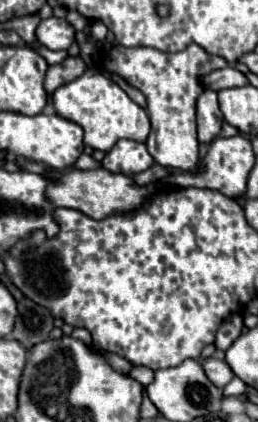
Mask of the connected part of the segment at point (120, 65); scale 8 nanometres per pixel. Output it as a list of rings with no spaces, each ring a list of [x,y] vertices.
[[[113,46],[109,52],[101,54],[103,68],[123,76],[131,86],[143,92],[147,100],[147,110],[151,112],[151,138],[147,138],[149,154],[157,164],[165,168],[177,168],[183,172],[199,172],[199,140],[195,126],[195,102],[205,86],[199,82],[203,74],[211,70],[225,68],[227,62],[219,56],[207,54],[201,46],[187,46],[183,52],[167,54],[155,48],[125,48]]]

